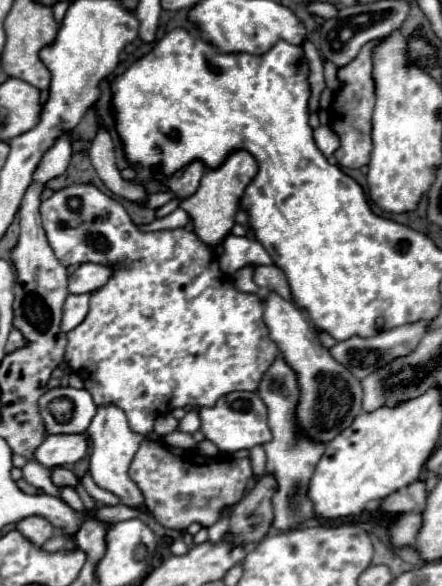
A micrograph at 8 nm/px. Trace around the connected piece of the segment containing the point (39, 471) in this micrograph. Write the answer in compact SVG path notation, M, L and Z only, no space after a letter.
M27 462L21 470L23 470L23 478L25 478L29 484L45 490L45 494L61 496L61 494L59 494L59 488L51 482L51 470L49 470L49 468L45 468L45 466L37 464L37 462Z

